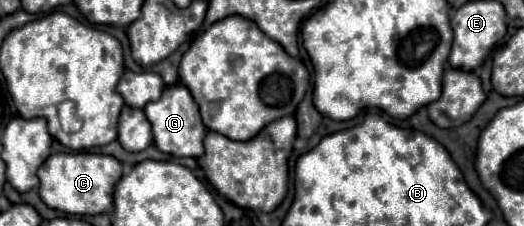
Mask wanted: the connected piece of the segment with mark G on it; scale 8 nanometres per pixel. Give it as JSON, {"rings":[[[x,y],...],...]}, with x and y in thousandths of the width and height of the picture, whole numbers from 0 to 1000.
{"rings":[[[351,372],[321,381],[305,442],[282,451],[282,469],[275,478],[275,504],[279,504],[282,540],[290,549],[294,637],[305,673],[344,690],[344,699],[347,690],[382,699],[389,681],[385,619],[393,602],[393,558],[385,549],[378,469],[374,469],[374,451],[366,451],[366,416],[359,416],[359,389]]]}

